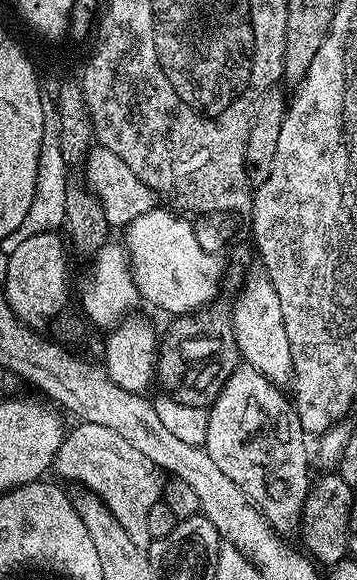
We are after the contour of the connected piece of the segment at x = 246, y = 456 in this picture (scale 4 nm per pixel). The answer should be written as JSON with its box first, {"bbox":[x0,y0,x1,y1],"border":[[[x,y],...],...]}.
{"bbox":[204,365,312,537],"border":[[[239,365],[232,373],[232,377],[228,377],[228,381],[224,385],[224,389],[220,393],[220,397],[216,397],[216,401],[208,408],[208,437],[204,444],[208,457],[212,457],[212,461],[216,461],[221,471],[228,477],[232,477],[232,481],[236,481],[236,485],[240,485],[240,489],[244,489],[244,493],[252,500],[261,511],[263,517],[271,524],[271,526],[282,537],[288,536],[289,531],[297,532],[302,521],[302,510],[304,509],[304,501],[308,497],[312,486],[312,478],[310,479],[310,459],[312,463],[312,455],[306,452],[307,432],[303,431],[300,425],[300,417],[294,412],[293,402],[285,395],[283,388],[277,383],[268,381],[268,377],[264,377],[264,373],[260,373],[252,367]]]}

